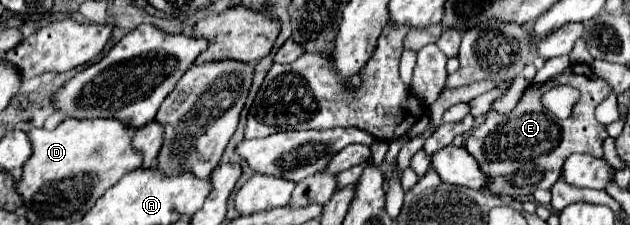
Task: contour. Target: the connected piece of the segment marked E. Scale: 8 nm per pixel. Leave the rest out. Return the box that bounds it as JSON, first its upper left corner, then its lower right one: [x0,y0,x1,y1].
[466,64,612,198]

